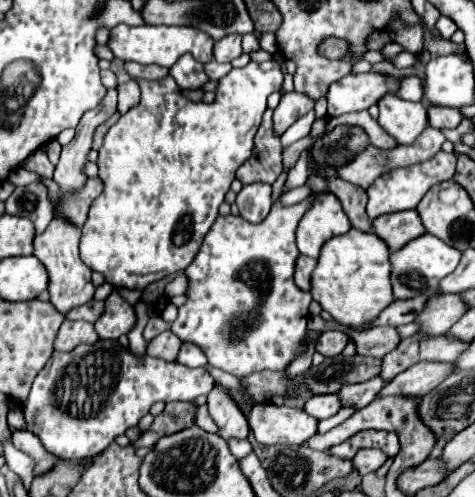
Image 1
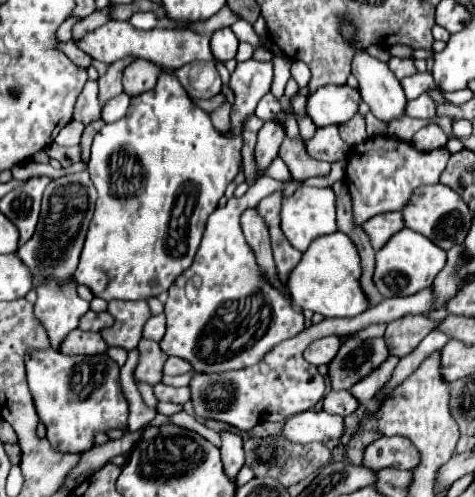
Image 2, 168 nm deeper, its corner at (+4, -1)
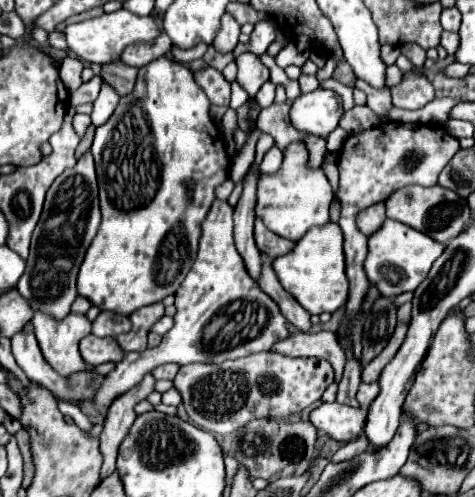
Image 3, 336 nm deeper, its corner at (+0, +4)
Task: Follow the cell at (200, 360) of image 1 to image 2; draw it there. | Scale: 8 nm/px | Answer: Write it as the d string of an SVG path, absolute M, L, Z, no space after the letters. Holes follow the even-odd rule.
M168 357L164 365L164 375L182 375L188 371L192 371L192 365L188 365L188 361L184 361L182 357Z

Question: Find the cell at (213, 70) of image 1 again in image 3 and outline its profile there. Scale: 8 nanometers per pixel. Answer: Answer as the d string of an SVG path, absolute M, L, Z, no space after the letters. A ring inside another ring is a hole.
M232 82L230 108L240 108L240 104L244 104L246 100L248 100L248 94L244 92L244 88L238 82Z

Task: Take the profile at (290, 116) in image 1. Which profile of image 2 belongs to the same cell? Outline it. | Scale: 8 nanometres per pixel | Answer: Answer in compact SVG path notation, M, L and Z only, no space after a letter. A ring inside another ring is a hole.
M268 119L260 133L258 133L258 143L256 143L256 161L260 169L266 169L270 161L278 155L278 149L286 137L286 131L278 119Z

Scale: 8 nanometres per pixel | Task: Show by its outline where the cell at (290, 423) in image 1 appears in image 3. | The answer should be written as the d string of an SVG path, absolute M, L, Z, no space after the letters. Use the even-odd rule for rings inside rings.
M332 402L314 408L310 414L310 422L312 426L324 430L330 438L350 442L360 436L366 416L368 416L368 408L354 408Z

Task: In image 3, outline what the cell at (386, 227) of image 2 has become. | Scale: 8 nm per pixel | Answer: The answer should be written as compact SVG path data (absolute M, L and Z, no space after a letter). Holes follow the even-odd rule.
M384 202L372 204L372 206L364 208L364 212L360 212L360 216L356 218L356 226L358 226L358 230L360 230L362 234L370 236L370 234L374 234L374 232L382 226L384 218L386 218Z

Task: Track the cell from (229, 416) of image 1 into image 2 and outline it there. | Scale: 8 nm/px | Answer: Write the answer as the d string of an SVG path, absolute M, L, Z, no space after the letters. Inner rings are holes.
M222 431L222 463L224 463L224 471L228 477L236 479L238 469L244 465L244 447L242 447L242 437L238 433L232 431Z

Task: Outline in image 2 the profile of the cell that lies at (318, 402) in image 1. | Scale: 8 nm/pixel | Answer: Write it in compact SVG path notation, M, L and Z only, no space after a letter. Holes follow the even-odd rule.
M330 391L330 393L324 397L324 401L322 401L322 409L324 409L326 413L340 415L340 417L344 417L344 415L356 411L358 405L360 405L360 403L350 395L350 391Z

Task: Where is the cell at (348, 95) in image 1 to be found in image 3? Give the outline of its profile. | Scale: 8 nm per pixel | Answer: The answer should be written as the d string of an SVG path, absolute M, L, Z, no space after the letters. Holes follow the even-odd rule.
M318 88L310 94L302 94L294 100L290 108L292 126L300 128L306 134L326 138L344 114L340 98L332 90Z

